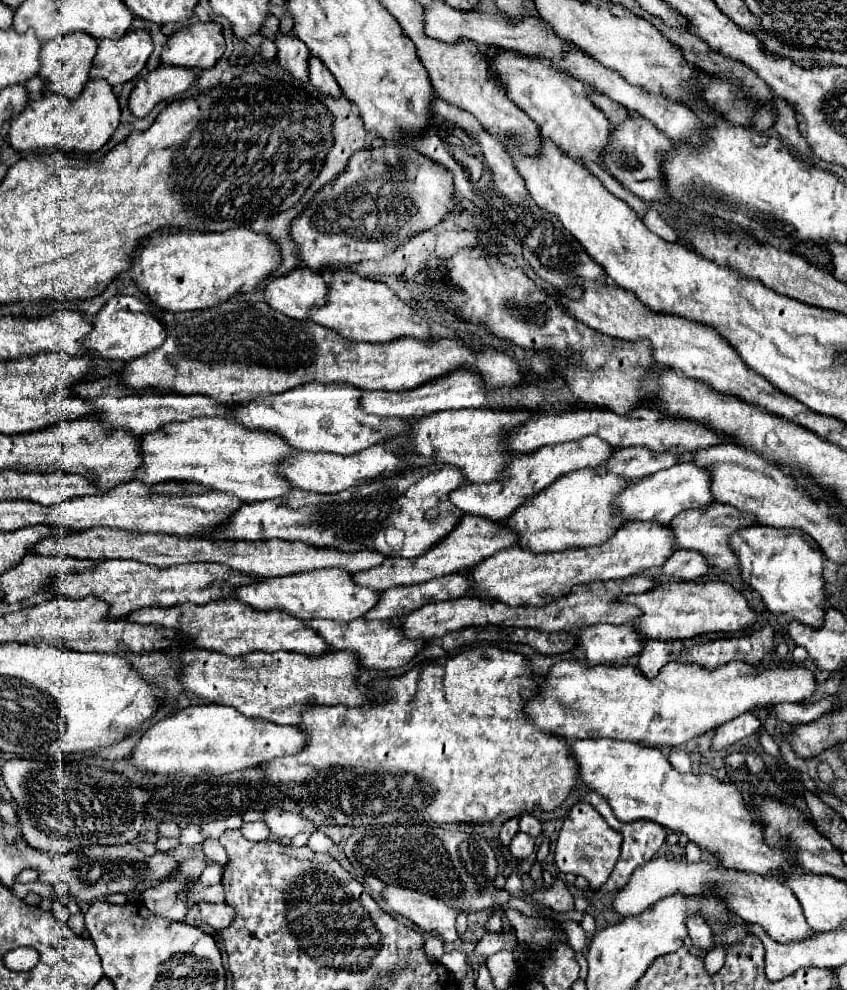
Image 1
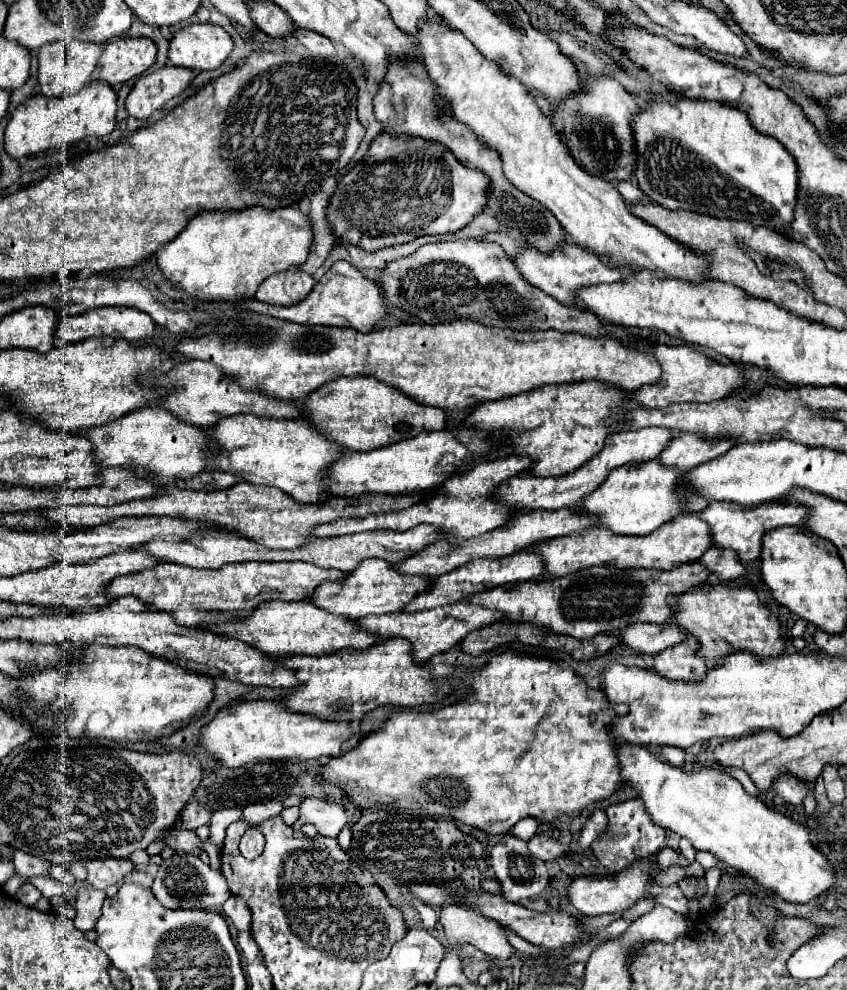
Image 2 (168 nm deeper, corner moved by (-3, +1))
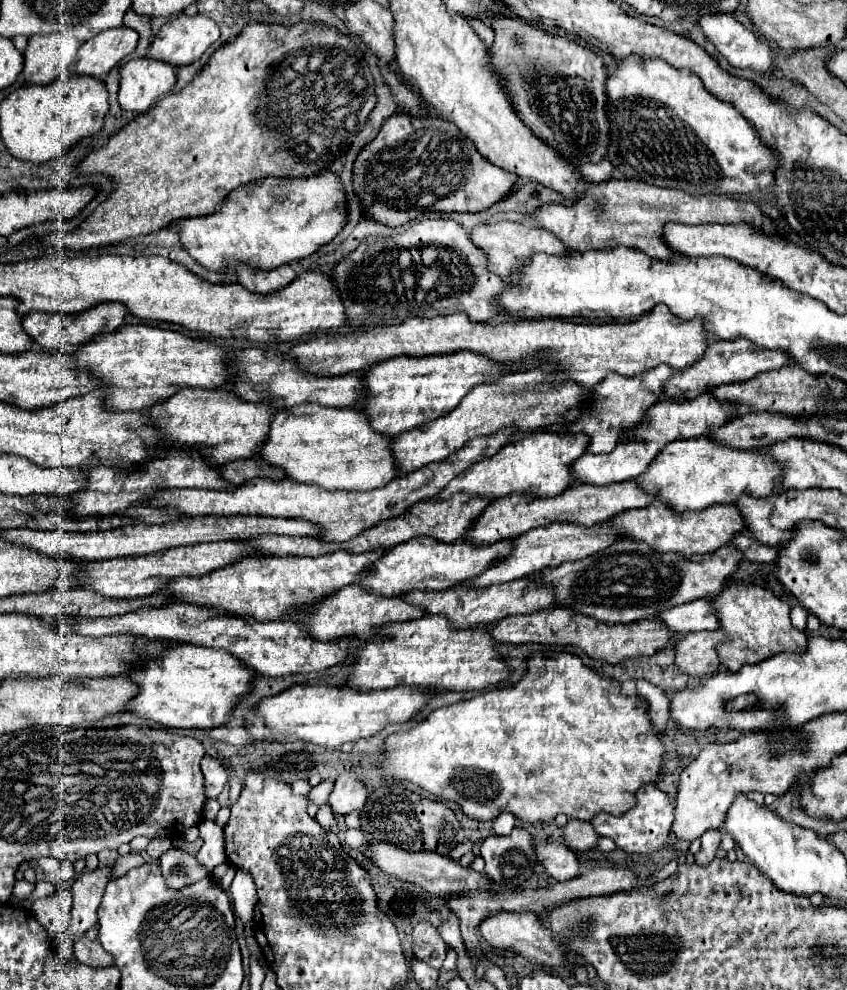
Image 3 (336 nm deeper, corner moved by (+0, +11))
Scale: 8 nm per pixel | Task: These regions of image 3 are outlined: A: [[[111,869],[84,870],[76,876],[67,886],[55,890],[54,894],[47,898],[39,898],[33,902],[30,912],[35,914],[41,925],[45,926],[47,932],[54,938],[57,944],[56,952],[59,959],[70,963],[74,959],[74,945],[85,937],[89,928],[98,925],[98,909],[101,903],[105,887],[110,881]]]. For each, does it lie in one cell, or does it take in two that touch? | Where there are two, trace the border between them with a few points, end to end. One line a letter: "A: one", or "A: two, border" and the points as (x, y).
A: two, border (68, 884), (71, 893), (71, 918), (67, 929), (57, 944)

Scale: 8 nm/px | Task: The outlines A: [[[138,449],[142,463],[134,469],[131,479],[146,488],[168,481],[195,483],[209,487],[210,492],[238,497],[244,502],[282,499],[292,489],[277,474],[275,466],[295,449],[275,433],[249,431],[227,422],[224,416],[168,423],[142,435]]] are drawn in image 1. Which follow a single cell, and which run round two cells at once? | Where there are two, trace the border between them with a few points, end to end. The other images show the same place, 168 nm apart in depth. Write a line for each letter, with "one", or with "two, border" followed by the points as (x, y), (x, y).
A: one

